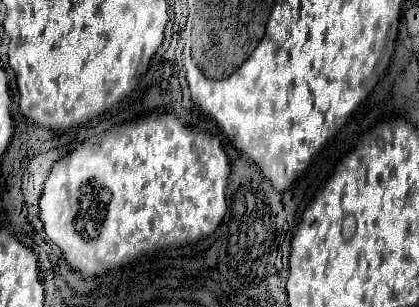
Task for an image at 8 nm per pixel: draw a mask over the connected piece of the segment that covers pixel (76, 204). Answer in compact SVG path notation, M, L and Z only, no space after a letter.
M153 111L147 117L141 117L137 121L129 121L129 123L123 123L119 127L109 129L105 135L97 137L91 143L83 143L73 153L65 155L61 161L57 161L53 165L47 181L45 181L45 187L43 187L43 193L41 193L41 199L39 199L39 217L43 221L45 233L49 235L49 239L57 247L61 247L61 251L63 251L63 255L65 255L65 259L67 259L67 263L69 263L69 267L73 271L77 271L83 277L107 275L107 273L121 271L121 269L133 265L143 255L165 251L169 247L189 245L189 243L195 243L195 241L199 241L199 239L209 237L211 233L215 233L215 229L219 227L219 223L221 223L221 219L225 215L225 209L227 209L227 205L225 205L225 189L227 189L229 173L231 173L231 169L229 169L227 155L225 155L225 151L223 151L223 147L221 147L221 143L219 143L219 139L215 135L203 133L203 131L197 131L197 129L189 129L175 115L171 115L171 113Z

